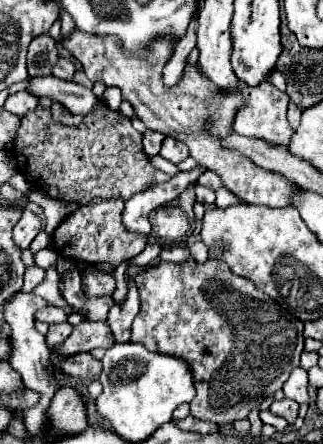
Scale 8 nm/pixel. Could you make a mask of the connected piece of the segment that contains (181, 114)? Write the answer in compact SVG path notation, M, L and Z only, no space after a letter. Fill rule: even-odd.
M74 31L62 45L82 63L82 69L90 81L102 81L106 85L114 85L122 91L122 97L132 103L136 117L144 121L144 125L152 131L160 131L168 137L174 137L188 145L190 157L198 161L198 165L220 175L224 187L234 193L244 203L266 205L266 207L286 207L290 205L290 195L298 187L292 181L286 181L282 175L266 173L258 169L250 159L240 157L238 153L224 151L220 147L220 139L232 131L232 121L242 105L242 95L234 93L226 97L218 93L210 81L206 81L198 69L198 65L186 65L186 73L182 81L174 89L166 89L162 85L162 69L166 61L172 57L174 47L162 41L152 45L152 53L146 59L126 57L118 49L118 41L112 37L98 37L82 31Z

